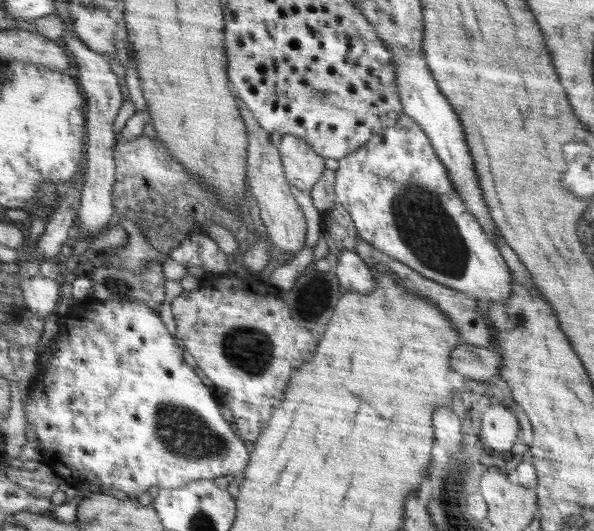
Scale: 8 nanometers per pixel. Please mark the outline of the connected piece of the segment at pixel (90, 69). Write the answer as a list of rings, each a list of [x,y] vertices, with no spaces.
[[[65,29],[59,40],[66,42],[75,56],[77,79],[87,94],[89,105],[89,126],[87,126],[87,154],[86,157],[86,188],[83,189],[82,201],[77,212],[79,218],[77,240],[86,240],[90,234],[102,232],[112,224],[114,214],[114,186],[116,185],[116,170],[113,158],[113,149],[117,141],[114,135],[113,122],[123,102],[119,78],[113,73],[109,61],[101,54],[90,50],[80,41],[72,29]]]

